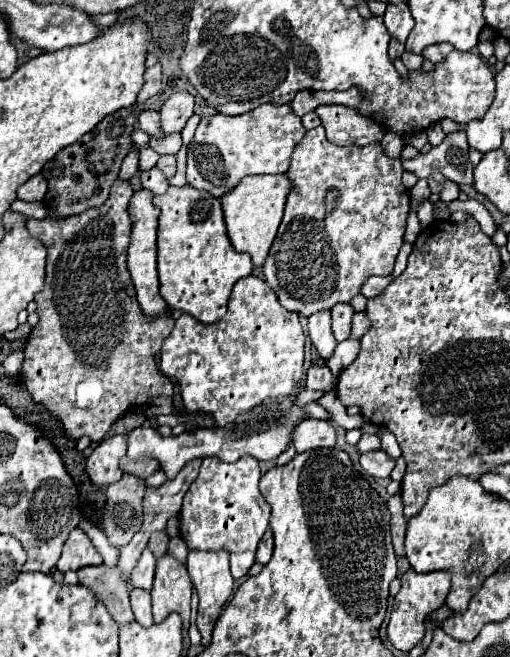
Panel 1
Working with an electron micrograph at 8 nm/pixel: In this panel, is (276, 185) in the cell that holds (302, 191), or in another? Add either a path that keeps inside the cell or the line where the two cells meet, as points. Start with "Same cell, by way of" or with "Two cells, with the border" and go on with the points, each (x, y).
Two cells, with the border (263, 264), (284, 217), (287, 197), (293, 190), (293, 182), (286, 174)

